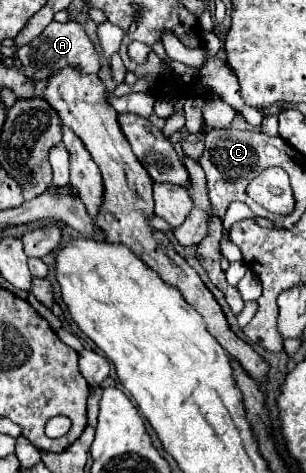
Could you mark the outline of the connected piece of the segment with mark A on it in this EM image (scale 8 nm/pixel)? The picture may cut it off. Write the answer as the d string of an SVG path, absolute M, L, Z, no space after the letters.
M51 22L35 40L19 48L17 58L23 62L23 72L33 80L47 80L51 72L57 72L65 66L77 66L87 74L97 74L101 70L101 54L87 36L85 28L77 22Z

